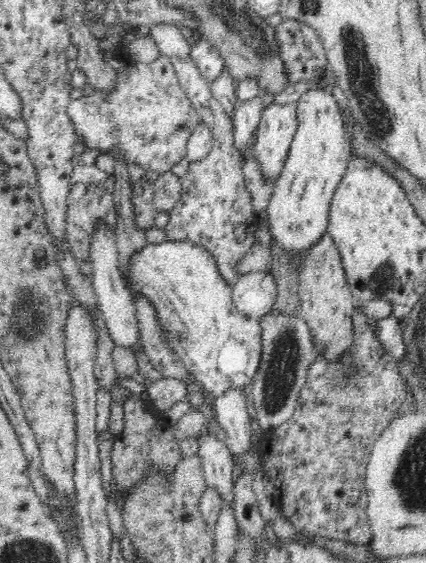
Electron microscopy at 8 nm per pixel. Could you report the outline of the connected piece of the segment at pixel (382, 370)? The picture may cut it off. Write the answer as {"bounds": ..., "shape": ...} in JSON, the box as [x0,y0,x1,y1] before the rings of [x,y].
{"bounds":[262,307,407,545],"shape":[[[361,307],[352,312],[352,325],[352,347],[335,361],[327,361],[319,349],[316,361],[309,367],[305,386],[297,397],[292,417],[273,428],[267,448],[262,450],[264,470],[274,486],[276,503],[280,512],[291,519],[301,543],[312,535],[351,545],[371,544],[372,533],[366,516],[366,464],[375,441],[399,414],[407,396],[407,383],[399,373],[397,359],[377,341],[378,328]]]}

